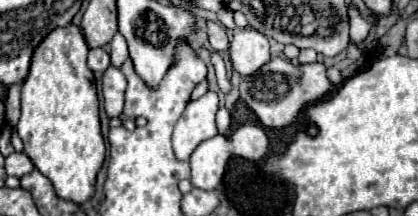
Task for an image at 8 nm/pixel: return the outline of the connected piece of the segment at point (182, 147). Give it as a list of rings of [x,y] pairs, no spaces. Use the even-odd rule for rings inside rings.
[[[208,91],[200,99],[188,103],[172,135],[176,157],[188,159],[202,141],[218,135],[214,121],[216,111],[218,111],[218,95],[214,91]]]

